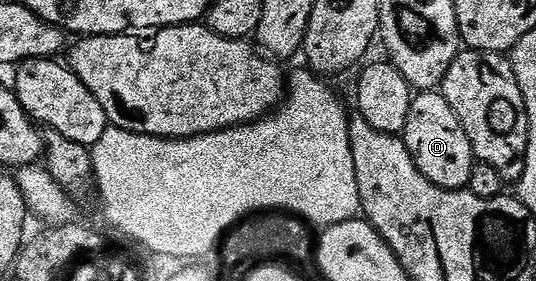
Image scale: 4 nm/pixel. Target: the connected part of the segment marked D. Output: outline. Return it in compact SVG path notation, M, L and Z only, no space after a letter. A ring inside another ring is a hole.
M433 90L413 95L410 118L406 118L402 139L410 150L412 161L423 176L430 178L430 182L443 188L467 189L474 163L470 138L466 138L466 130L462 130L458 114L450 110L450 102L446 102L443 91Z

